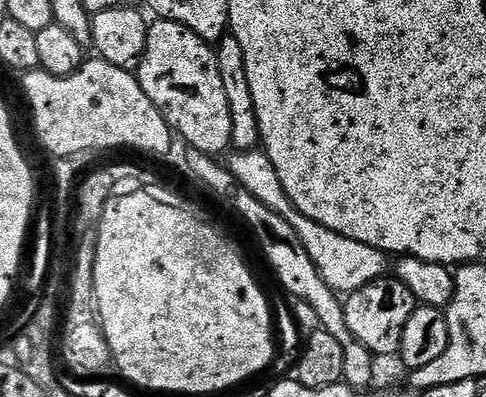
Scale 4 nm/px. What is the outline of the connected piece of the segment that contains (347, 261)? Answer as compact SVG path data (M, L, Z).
M263 150L236 151L231 155L233 156L228 161L228 168L236 177L239 186L250 192L271 214L280 215L290 222L291 228L298 233L299 240L302 241L303 248L318 269L319 275L332 291L339 295L349 295L368 285L370 281L383 278L389 272L390 259L387 252L354 241L353 238L342 237L340 233L334 233L333 230L326 229L324 225L302 214L290 201L289 195L278 179L277 170Z

